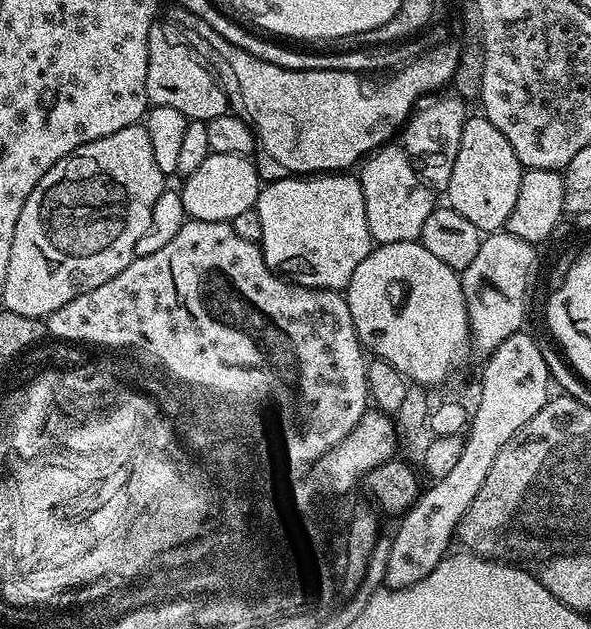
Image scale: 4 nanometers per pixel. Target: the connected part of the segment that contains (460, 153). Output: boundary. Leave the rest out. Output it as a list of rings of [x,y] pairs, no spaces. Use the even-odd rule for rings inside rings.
[[[482,116],[468,117],[461,132],[461,148],[457,148],[457,160],[453,160],[453,176],[445,191],[446,205],[461,212],[473,228],[480,232],[499,232],[507,225],[517,192],[521,192],[521,180],[525,168],[513,152],[513,144],[493,128],[488,118]]]

